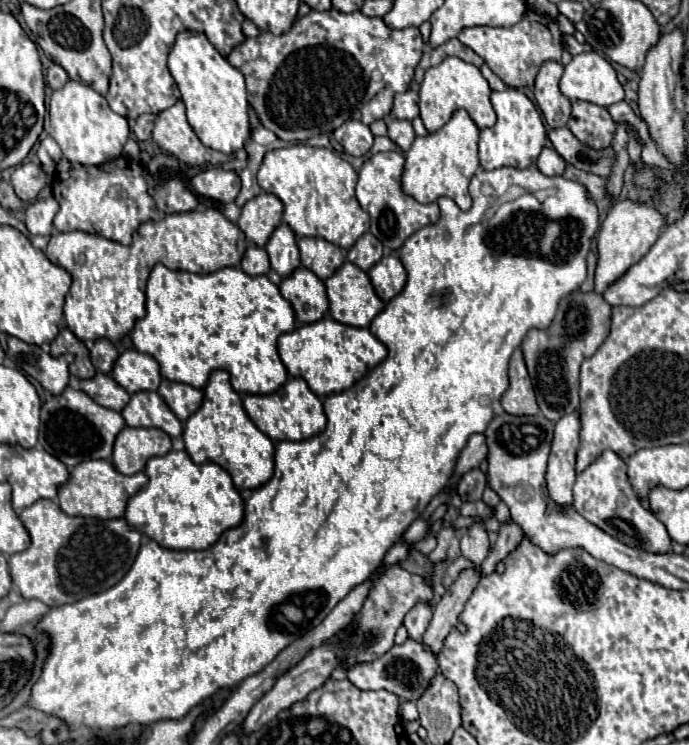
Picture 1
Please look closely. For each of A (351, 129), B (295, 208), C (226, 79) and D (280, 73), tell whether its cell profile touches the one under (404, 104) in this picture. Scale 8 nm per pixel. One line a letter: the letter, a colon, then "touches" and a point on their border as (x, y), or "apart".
A: apart
B: apart
C: apart
D: touches (394, 96)

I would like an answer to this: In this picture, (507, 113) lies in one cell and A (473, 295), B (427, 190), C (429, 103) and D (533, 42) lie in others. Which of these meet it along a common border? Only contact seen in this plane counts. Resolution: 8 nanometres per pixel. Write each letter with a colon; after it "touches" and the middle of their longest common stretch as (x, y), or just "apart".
A: touches (507, 166)
B: touches (478, 148)
C: touches (493, 110)
D: touches (516, 88)

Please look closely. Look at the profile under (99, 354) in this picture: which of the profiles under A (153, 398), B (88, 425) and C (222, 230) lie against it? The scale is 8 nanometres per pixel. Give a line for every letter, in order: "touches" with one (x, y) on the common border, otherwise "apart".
A: apart
B: apart
C: touches (103, 338)

